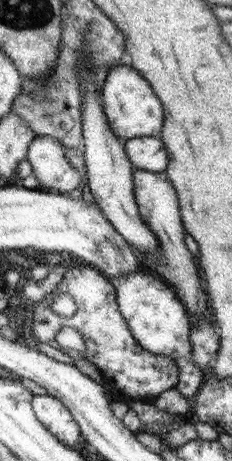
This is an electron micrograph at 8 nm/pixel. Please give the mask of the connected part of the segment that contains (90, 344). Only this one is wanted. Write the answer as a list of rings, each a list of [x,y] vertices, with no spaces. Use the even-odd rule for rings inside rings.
[[[79,261],[72,262],[73,267],[70,271],[65,273],[65,278],[60,282],[59,286],[40,303],[26,303],[27,308],[32,308],[33,318],[31,318],[32,334],[38,341],[49,344],[52,348],[62,349],[62,352],[69,352],[69,357],[73,356],[76,359],[85,359],[98,368],[102,374],[102,378],[111,384],[112,391],[115,393],[115,400],[117,402],[125,402],[128,400],[153,401],[159,394],[173,388],[179,379],[179,368],[176,362],[171,357],[163,357],[161,355],[153,355],[148,350],[141,348],[140,342],[132,335],[132,331],[128,328],[128,322],[125,321],[123,314],[120,312],[119,302],[116,300],[116,288],[112,280],[109,280],[103,273],[91,267],[89,264],[81,263]],[[61,294],[69,294],[77,303],[76,315],[71,318],[63,318],[51,311],[49,306],[53,300],[57,300]],[[61,328],[73,328],[82,334],[83,341],[85,341],[84,352],[73,352],[70,349],[63,349],[56,340],[56,334]]]

